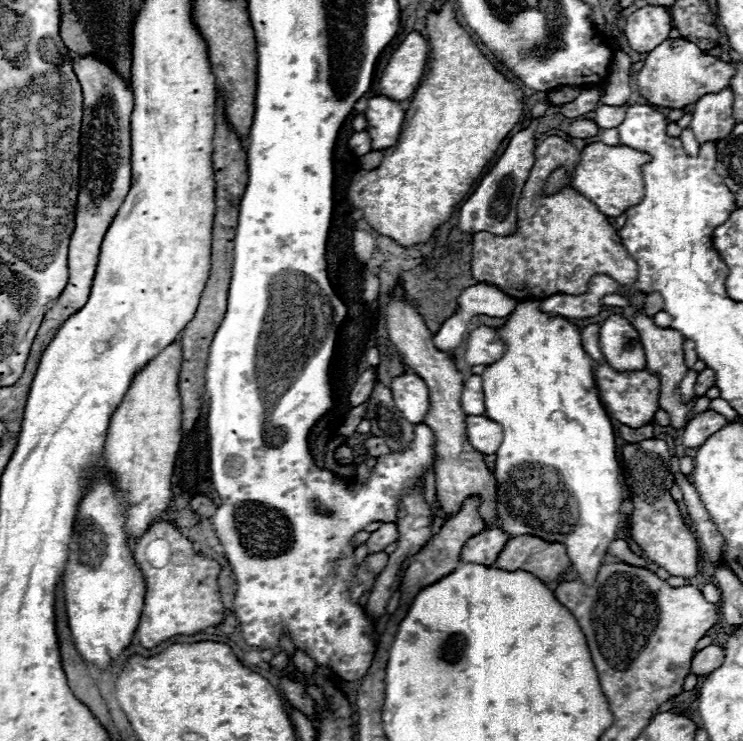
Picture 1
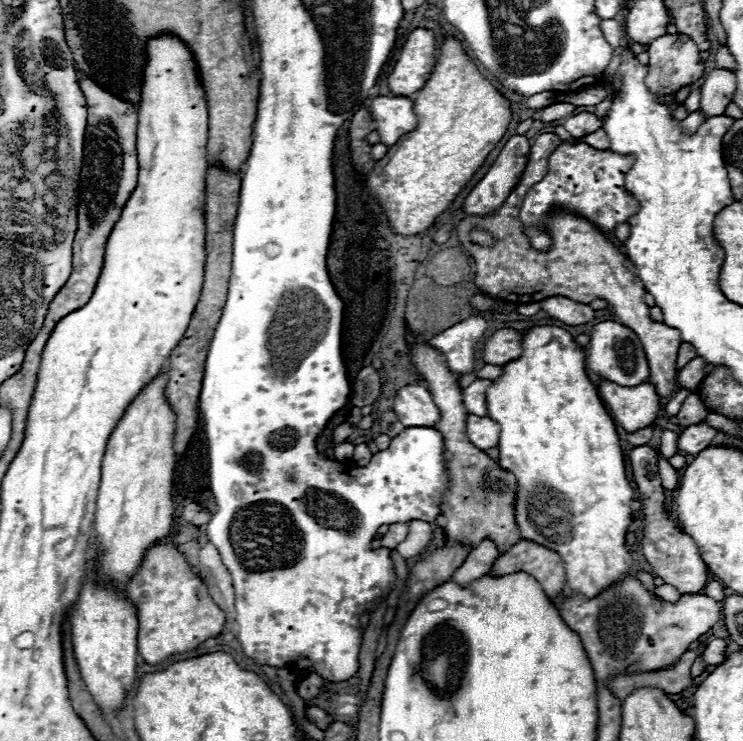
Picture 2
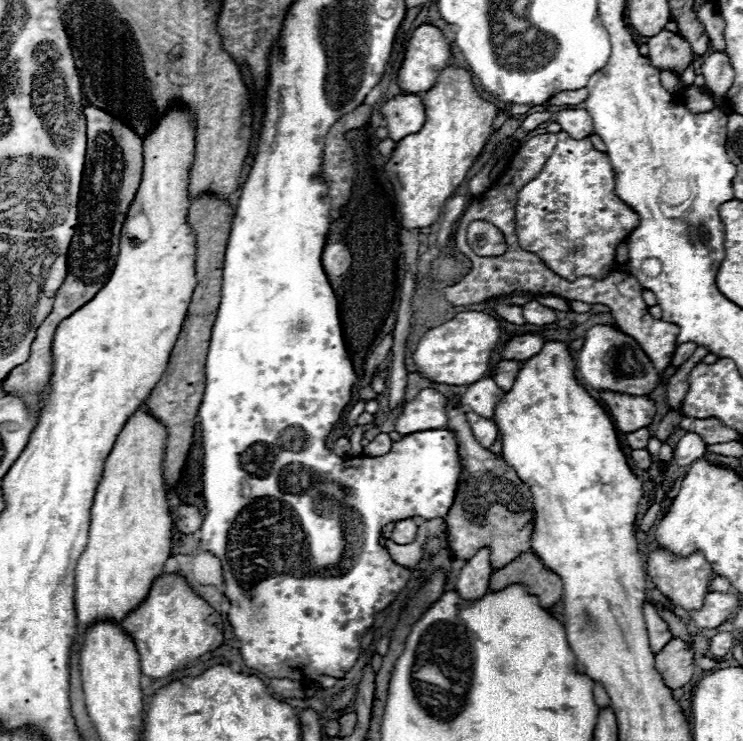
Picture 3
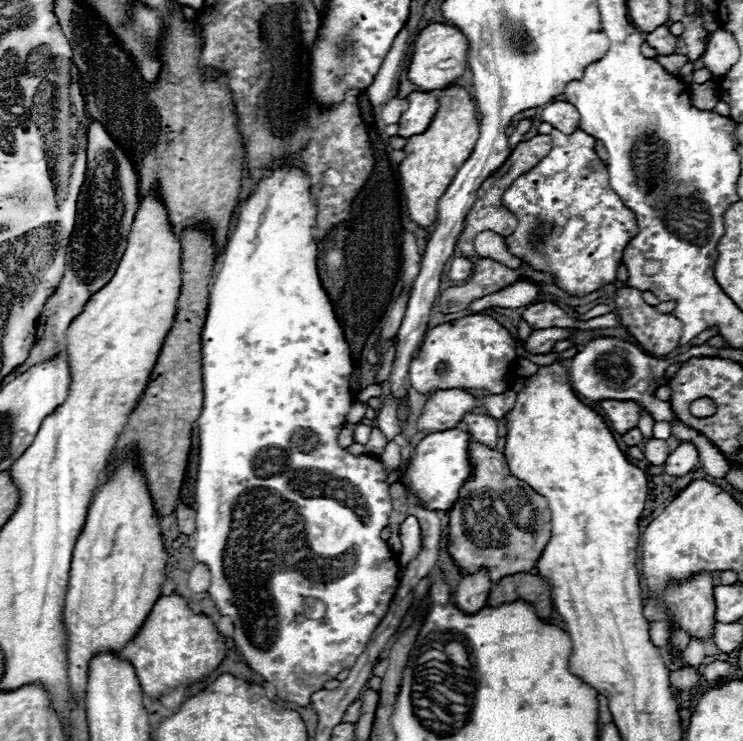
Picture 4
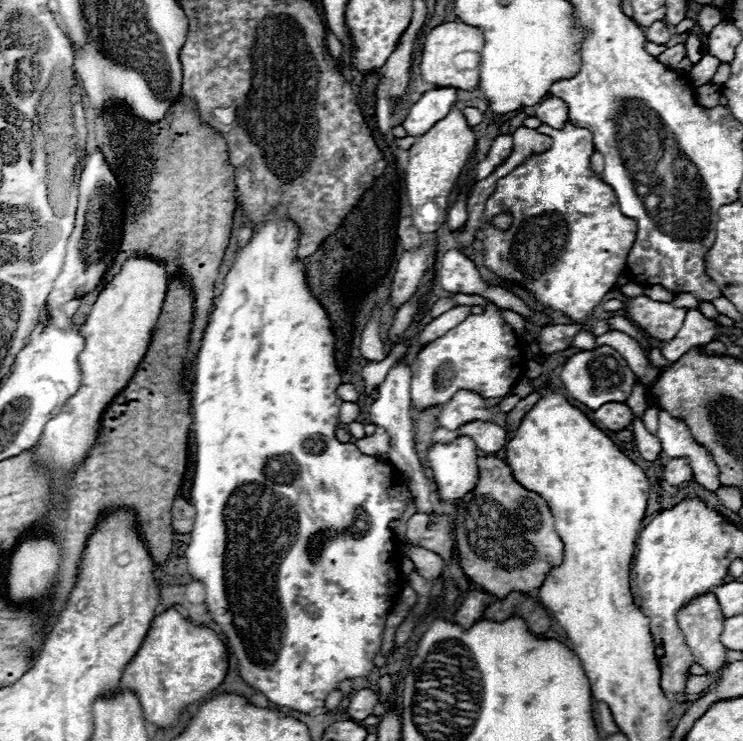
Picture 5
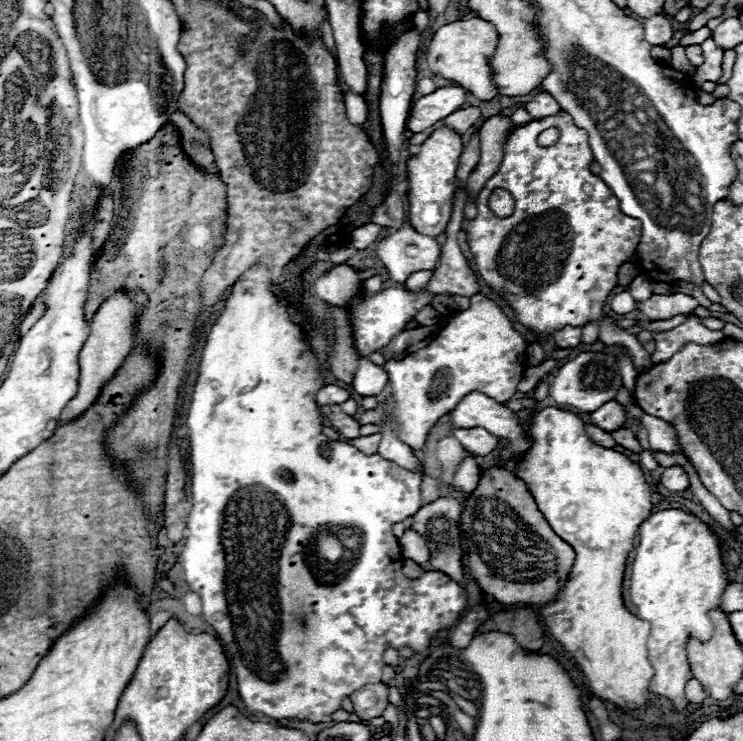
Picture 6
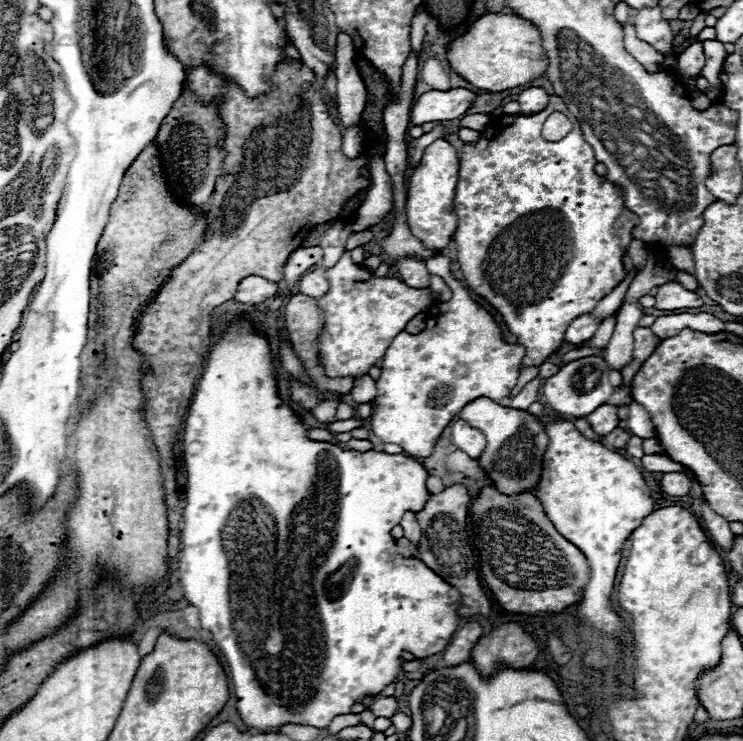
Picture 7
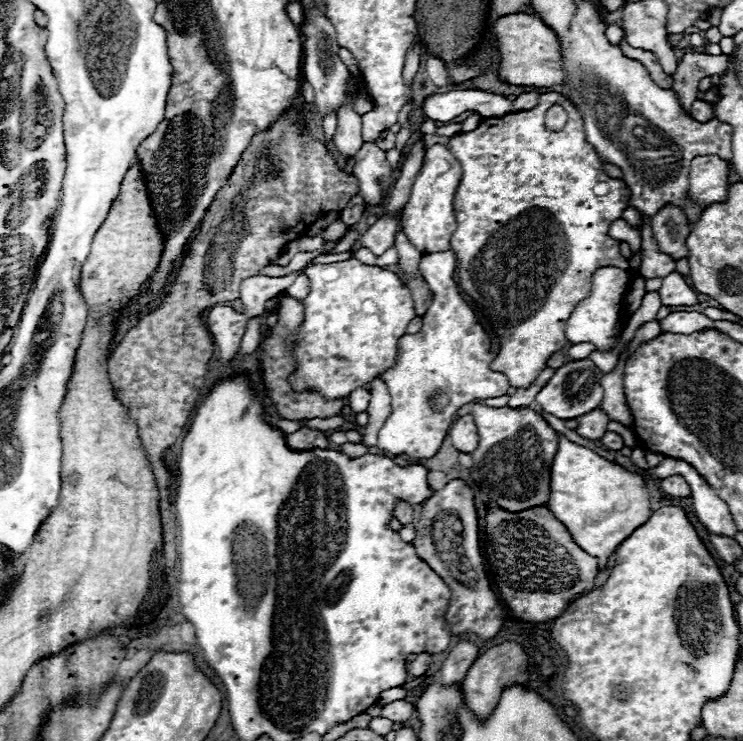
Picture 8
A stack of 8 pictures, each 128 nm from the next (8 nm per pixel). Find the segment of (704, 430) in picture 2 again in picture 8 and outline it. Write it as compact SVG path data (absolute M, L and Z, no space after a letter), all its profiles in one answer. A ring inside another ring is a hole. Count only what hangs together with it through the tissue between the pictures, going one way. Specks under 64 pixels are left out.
M670 476L662 480L662 490L670 496L678 496L678 498L688 498L690 496L690 486L686 484L686 480L682 476Z

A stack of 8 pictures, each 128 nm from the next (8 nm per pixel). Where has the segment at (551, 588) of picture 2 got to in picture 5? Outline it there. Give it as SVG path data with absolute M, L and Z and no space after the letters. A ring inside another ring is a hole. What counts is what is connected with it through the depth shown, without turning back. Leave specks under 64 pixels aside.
M510 592L506 598L490 604L482 618L504 622L506 618L512 618L512 616L522 618L532 636L542 636L550 628L548 610L536 598L530 598L520 592Z

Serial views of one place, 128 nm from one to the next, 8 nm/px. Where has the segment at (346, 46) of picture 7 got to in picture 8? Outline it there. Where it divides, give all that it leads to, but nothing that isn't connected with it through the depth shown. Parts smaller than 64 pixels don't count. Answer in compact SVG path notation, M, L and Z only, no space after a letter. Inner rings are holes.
M344 106L338 114L338 128L334 134L334 150L344 158L354 158L356 152L362 148L362 120L358 114L352 112L350 106Z

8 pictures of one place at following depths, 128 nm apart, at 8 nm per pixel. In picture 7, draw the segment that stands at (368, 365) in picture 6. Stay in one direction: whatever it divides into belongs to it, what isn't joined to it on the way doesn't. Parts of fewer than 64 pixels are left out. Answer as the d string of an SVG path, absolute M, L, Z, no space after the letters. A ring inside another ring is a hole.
M368 374L356 378L350 396L352 396L352 400L356 404L368 404L368 402L372 402L376 398L376 382Z

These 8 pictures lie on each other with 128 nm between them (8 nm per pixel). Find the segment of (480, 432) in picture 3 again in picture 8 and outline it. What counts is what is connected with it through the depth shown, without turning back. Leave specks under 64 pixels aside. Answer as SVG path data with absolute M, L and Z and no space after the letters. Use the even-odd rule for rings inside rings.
M464 414L462 418L454 420L448 434L452 438L452 446L460 452L470 454L478 444L478 432L476 432L476 424L472 420L472 414Z

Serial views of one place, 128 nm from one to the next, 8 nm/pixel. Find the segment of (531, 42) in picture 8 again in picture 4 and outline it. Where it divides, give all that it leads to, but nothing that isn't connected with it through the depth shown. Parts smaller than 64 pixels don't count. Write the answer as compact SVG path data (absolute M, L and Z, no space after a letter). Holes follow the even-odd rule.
M430 24L416 38L416 50L412 56L412 64L408 68L408 78L416 86L430 92L430 90L446 88L448 84L456 82L466 72L466 68L468 68L468 40L466 40L466 36L456 26Z

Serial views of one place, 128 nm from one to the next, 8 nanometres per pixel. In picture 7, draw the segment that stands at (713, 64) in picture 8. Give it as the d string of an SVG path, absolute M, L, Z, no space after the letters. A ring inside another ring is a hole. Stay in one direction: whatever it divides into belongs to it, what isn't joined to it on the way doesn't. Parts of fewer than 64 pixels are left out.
M692 44L688 46L680 56L678 56L678 64L674 68L674 72L680 76L680 78L698 78L702 68L706 64L706 56L704 56L704 50L702 50L702 44Z

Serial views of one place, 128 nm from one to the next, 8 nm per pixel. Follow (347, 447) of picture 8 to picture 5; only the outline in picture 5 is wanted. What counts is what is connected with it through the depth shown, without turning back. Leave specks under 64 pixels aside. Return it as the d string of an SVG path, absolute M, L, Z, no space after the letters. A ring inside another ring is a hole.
M378 428L372 436L366 436L362 442L356 442L356 440L354 440L354 444L356 444L358 450L360 450L362 454L366 454L366 456L384 458L386 452L388 452L388 448L390 448L390 438L388 438L388 434L386 434L382 428Z

